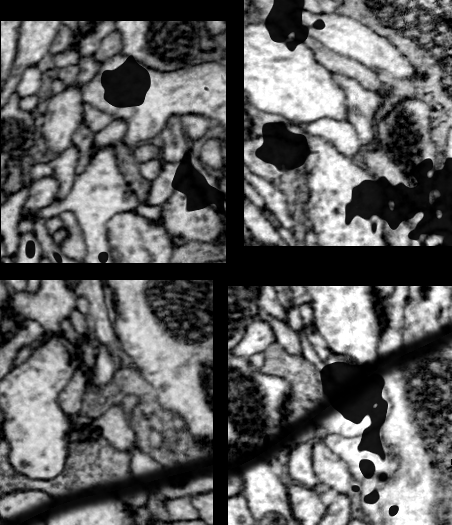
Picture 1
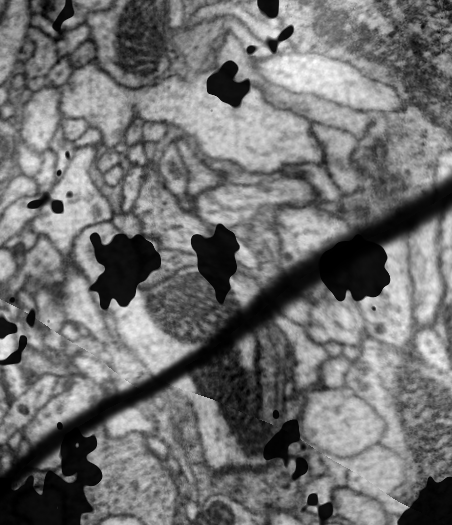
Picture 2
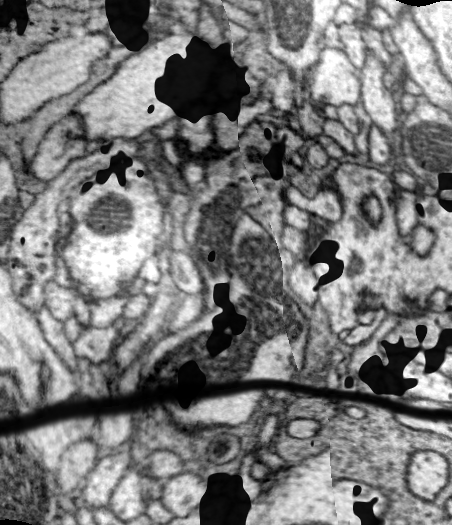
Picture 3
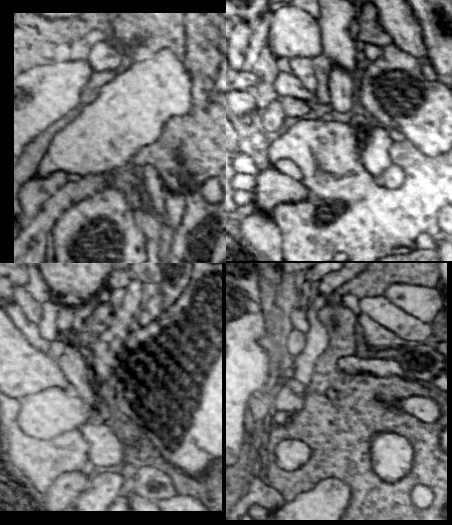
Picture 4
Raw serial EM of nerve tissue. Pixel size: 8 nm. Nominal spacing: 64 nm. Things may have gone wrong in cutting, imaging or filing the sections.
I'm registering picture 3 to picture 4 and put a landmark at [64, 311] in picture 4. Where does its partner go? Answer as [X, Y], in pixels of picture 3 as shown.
[87, 305]

